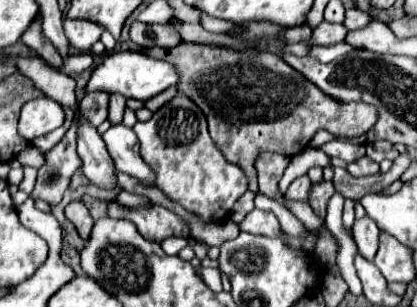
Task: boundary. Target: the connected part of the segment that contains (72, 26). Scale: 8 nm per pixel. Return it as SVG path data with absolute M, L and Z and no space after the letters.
M63 20L65 36L69 38L69 44L75 46L79 52L89 52L89 48L101 38L103 30L101 24L93 24L91 20Z

